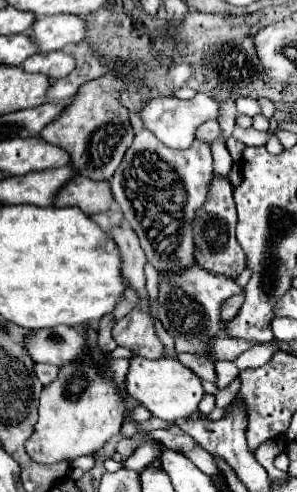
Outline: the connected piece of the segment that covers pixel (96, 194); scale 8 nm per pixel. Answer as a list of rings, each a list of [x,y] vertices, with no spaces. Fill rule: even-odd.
[[[85,176],[73,178],[59,192],[59,198],[55,198],[55,206],[77,206],[89,216],[97,212],[107,212],[111,204],[113,204],[111,184],[107,180],[95,182]]]

